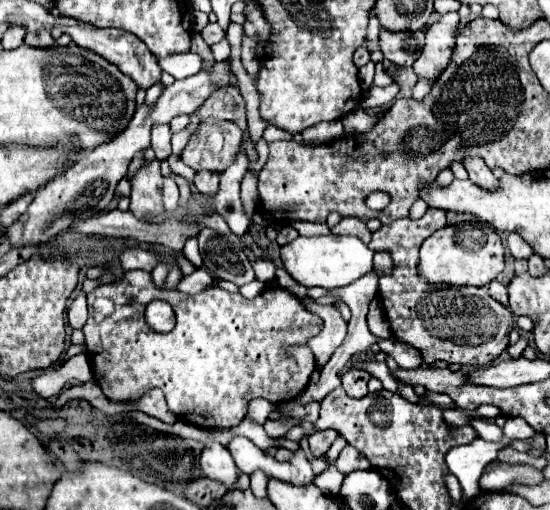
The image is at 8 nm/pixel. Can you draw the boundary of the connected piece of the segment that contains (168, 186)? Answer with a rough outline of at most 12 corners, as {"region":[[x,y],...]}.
{"region":[[172,178],[164,180],[164,206],[174,212],[178,186]]}

